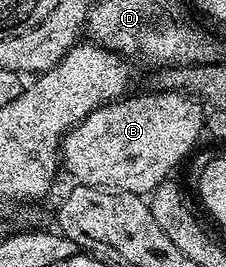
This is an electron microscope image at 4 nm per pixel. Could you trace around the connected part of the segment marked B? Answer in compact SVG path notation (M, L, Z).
M155 89L154 94L138 94L135 98L131 96L123 96L118 99L117 102L109 102L107 106L101 106L96 108L90 115L84 120L76 123L62 138L62 145L60 147L60 162L67 170L68 173L74 177L75 183L84 186L97 186L99 188L113 188L118 192L125 192L128 194L137 194L139 196L149 196L154 193L154 189L160 185L160 183L167 181L171 177L170 174L182 161L186 158L186 153L193 148L198 142L198 137L203 137L204 134L204 106L201 101L195 100L185 92L179 92L177 90L160 90Z

